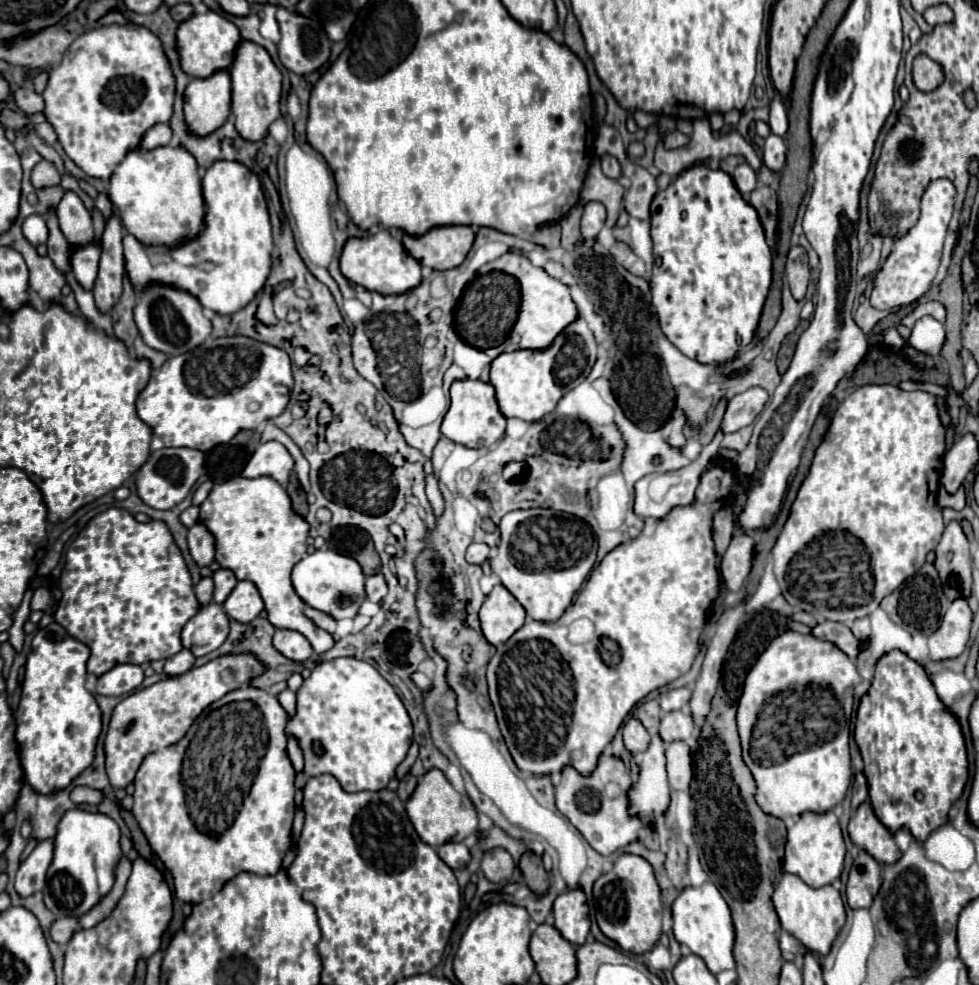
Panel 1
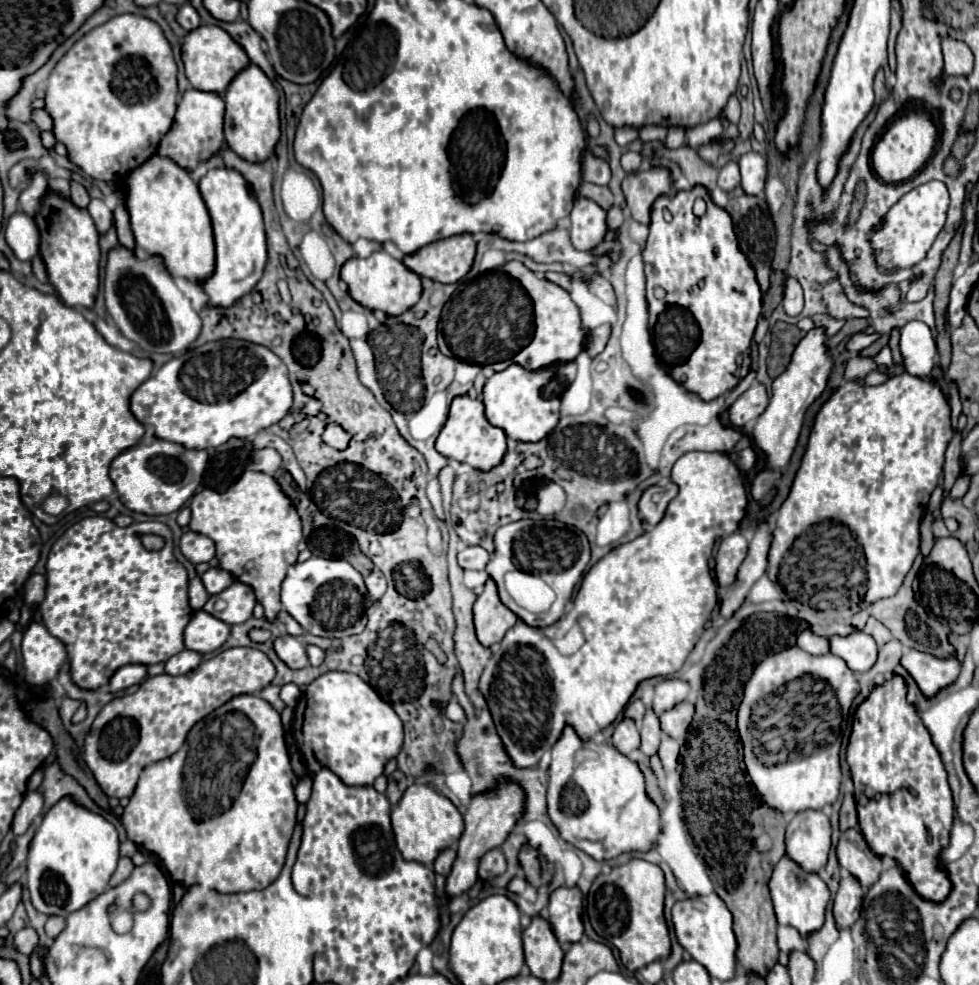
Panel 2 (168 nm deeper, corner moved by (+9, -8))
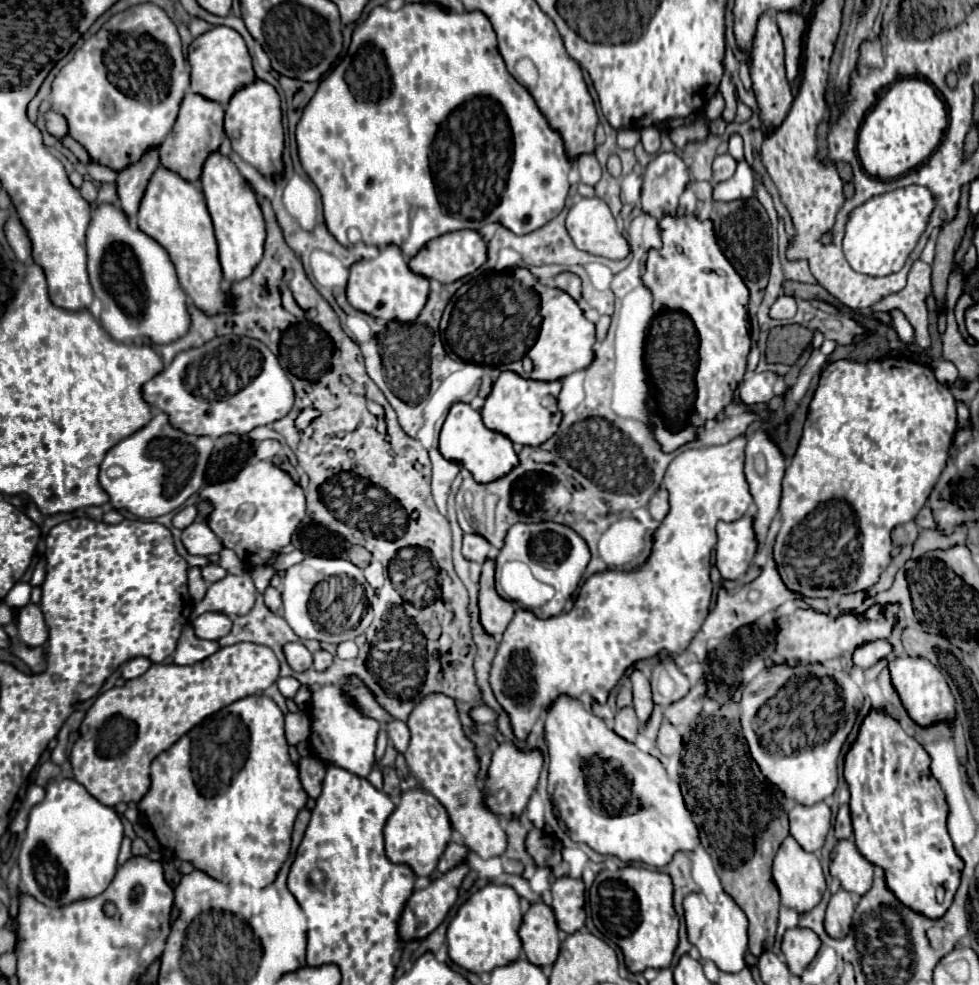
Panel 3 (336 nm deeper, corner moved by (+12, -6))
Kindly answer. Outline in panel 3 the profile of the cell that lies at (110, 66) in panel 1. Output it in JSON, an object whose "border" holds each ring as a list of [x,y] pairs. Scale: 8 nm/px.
{"border":[[[143,3],[113,15],[75,51],[73,59],[61,67],[51,85],[51,109],[65,115],[69,135],[81,143],[95,163],[101,163],[113,171],[123,171],[165,139],[175,123],[179,103],[187,87],[189,65],[183,57],[177,27],[163,9],[153,3]]]}

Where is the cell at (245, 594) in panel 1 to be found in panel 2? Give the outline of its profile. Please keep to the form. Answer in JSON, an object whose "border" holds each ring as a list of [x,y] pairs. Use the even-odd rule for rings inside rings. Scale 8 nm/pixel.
{"border":[[[234,581],[230,587],[226,587],[222,593],[212,595],[208,599],[208,603],[204,605],[204,611],[218,617],[220,621],[228,623],[228,625],[238,625],[244,623],[252,617],[252,609],[256,605],[256,595],[254,589],[242,581]],[[216,599],[224,599],[226,601],[226,609],[224,611],[214,611],[214,601]]]}

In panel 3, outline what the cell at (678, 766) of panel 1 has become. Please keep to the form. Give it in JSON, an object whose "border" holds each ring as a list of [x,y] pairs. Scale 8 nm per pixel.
{"border":[[[663,721],[661,729],[659,729],[657,749],[667,757],[671,757],[673,753],[677,753],[681,749],[681,735],[669,721]]]}

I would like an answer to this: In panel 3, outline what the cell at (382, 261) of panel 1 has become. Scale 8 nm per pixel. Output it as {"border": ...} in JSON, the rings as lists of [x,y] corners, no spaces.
{"border":[[[385,247],[375,259],[361,259],[351,265],[347,281],[347,299],[349,303],[373,317],[383,317],[387,321],[415,321],[421,309],[427,303],[429,281],[407,267],[399,247]]]}

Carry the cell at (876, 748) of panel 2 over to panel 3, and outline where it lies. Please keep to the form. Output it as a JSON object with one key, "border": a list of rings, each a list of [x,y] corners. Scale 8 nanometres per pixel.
{"border":[[[871,709],[859,727],[859,735],[845,755],[845,779],[851,791],[851,817],[855,831],[855,845],[865,859],[873,865],[883,867],[889,889],[897,895],[901,903],[913,911],[939,919],[949,909],[953,895],[959,887],[959,877],[963,871],[963,861],[955,853],[951,837],[947,833],[947,801],[937,779],[929,771],[929,753],[909,737],[897,719],[885,711]]]}

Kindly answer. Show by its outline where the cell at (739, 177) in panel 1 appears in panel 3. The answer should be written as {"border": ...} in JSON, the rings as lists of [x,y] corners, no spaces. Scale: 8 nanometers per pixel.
{"border":[[[729,153],[715,157],[715,161],[713,161],[713,183],[721,183],[721,181],[729,179],[735,173],[735,167],[737,167],[737,161]]]}

